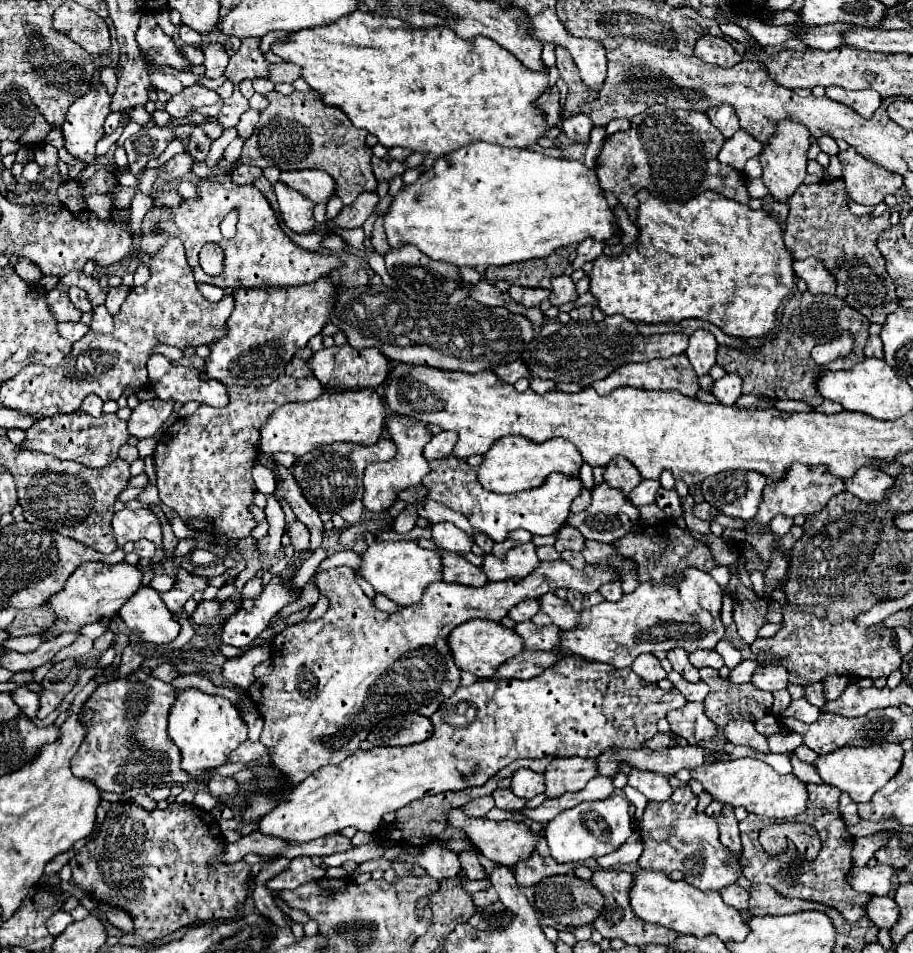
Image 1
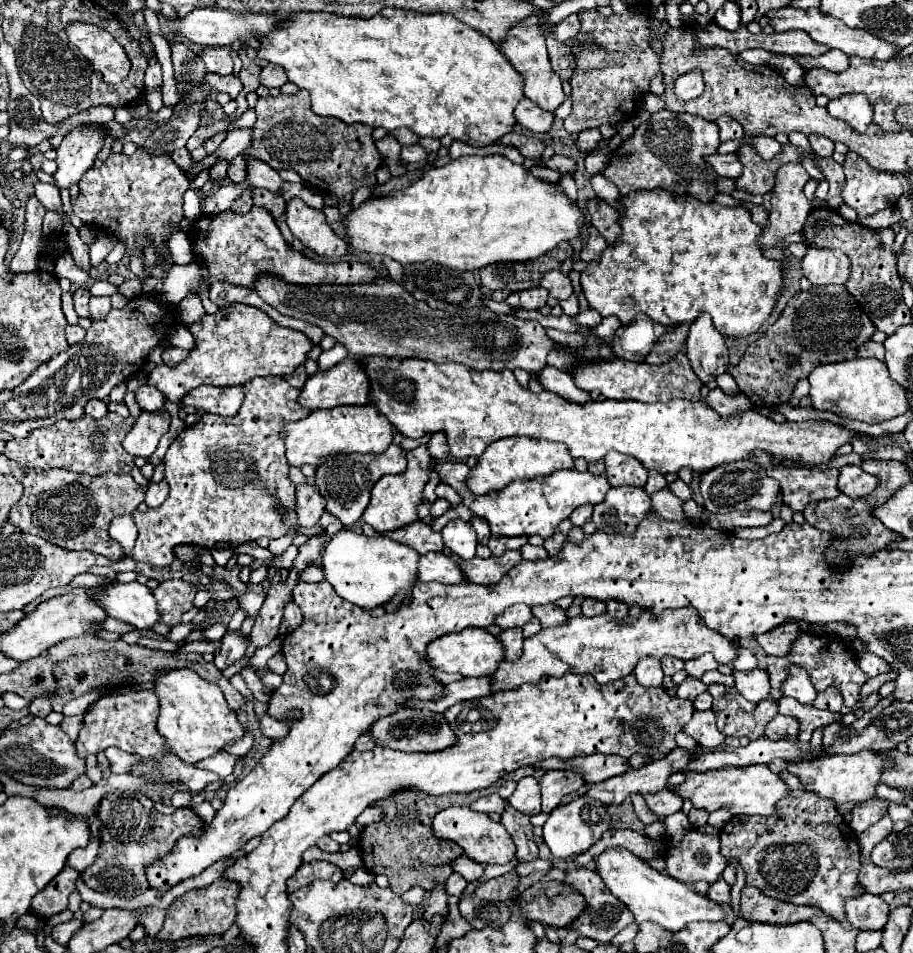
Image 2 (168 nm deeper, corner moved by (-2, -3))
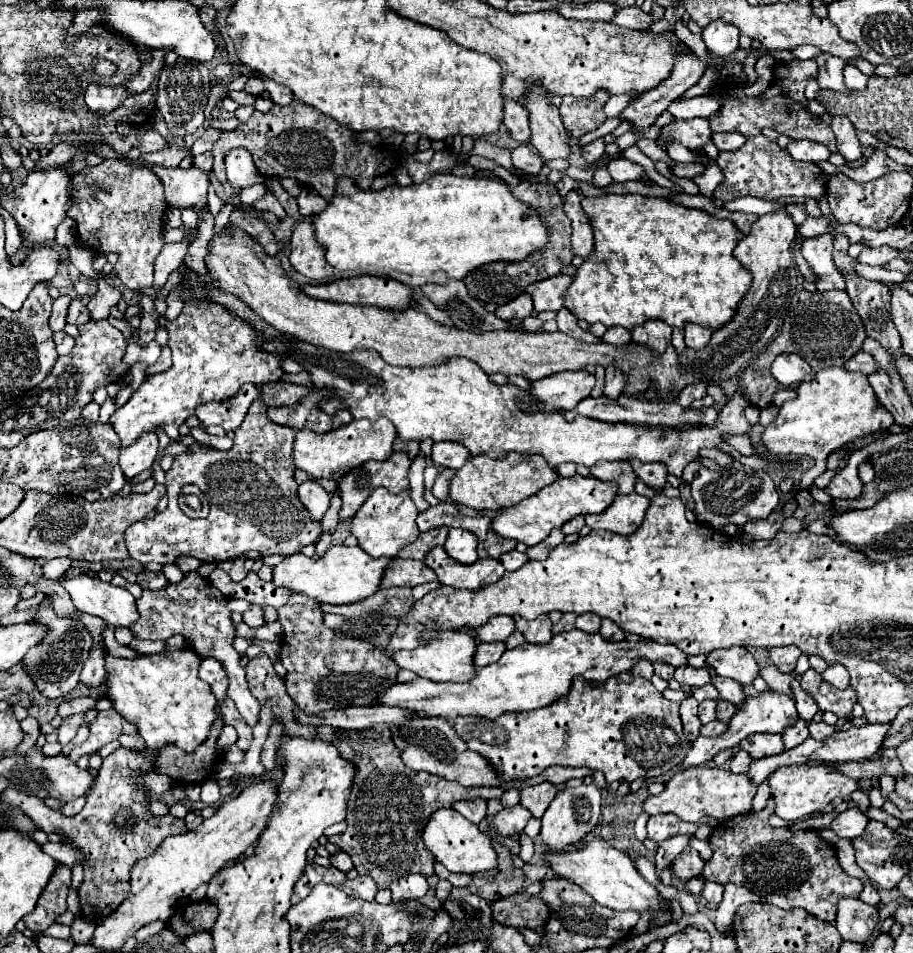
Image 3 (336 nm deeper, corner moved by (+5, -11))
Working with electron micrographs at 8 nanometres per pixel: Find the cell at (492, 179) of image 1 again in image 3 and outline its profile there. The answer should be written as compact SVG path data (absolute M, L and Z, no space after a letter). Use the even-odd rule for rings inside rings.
M441 173L441 175L433 175L429 179L425 179L421 185L409 185L409 187L385 187L381 191L361 191L357 187L353 187L349 183L349 179L341 179L341 183L337 183L337 195L333 197L333 201L327 205L325 211L321 211L315 221L315 235L317 241L321 241L321 245L325 245L327 249L327 261L337 269L337 271L351 271L351 273L367 273L367 275L379 275L379 277L391 277L411 289L423 285L423 283L447 283L447 279L465 279L467 273L471 273L473 269L487 265L487 263L495 263L495 261L523 261L527 259L533 251L539 251L541 247L545 247L549 243L549 229L547 225L541 221L539 213L529 207L527 203L523 203L521 199L517 199L511 191L509 185L503 183L499 177L491 179L491 177L477 177L477 175L453 175L453 173Z

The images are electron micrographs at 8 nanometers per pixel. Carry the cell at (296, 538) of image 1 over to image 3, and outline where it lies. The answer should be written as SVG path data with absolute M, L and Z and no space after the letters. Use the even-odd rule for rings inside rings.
M305 481L299 485L299 499L313 521L321 521L321 517L329 509L329 493L315 481Z

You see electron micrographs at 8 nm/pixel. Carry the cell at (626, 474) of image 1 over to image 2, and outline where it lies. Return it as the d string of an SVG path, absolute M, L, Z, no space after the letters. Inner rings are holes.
M610 451L604 457L604 465L606 465L608 481L610 481L612 487L618 487L618 485L644 487L644 483L646 483L648 471L644 469L642 463L638 463L638 459L632 459L624 453Z

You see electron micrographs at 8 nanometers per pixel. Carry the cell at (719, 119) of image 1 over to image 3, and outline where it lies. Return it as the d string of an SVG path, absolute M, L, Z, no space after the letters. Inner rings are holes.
M725 131L725 133L713 133L713 143L719 151L737 151L743 143L745 137L737 131Z

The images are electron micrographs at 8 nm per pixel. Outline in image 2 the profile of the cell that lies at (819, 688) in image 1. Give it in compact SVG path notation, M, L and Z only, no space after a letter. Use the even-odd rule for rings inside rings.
M796 665L788 669L788 677L784 679L780 691L784 697L794 697L804 705L812 705L812 701L816 699L816 689L810 683L810 675Z

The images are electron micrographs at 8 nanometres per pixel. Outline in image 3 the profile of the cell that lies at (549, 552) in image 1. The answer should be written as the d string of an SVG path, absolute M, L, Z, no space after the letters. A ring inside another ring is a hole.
M511 551L511 553L505 553L505 555L501 557L501 563L503 563L503 567L505 567L507 571L517 571L517 569L523 567L527 561L529 561L527 553L519 553L519 551Z

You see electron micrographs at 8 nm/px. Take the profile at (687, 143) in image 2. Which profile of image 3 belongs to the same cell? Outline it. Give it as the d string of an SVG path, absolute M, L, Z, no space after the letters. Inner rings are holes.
M689 119L689 121L671 121L669 125L661 127L657 145L667 147L669 143L681 143L687 149L703 149L709 141L711 141L711 129L709 129L709 121L707 119Z

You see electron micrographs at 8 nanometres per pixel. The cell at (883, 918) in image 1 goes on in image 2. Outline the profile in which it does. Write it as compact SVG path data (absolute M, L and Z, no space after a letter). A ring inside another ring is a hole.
M862 893L858 897L848 899L846 915L848 923L858 931L882 931L884 923L888 921L890 907L878 895Z

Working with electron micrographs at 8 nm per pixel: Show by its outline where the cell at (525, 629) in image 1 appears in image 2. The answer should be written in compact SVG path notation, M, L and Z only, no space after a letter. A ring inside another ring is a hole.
M506 629L498 635L500 643L504 643L504 657L508 661L516 661L522 655L522 629Z

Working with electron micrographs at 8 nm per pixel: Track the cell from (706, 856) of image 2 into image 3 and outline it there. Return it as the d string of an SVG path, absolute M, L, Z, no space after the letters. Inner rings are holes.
M685 847L673 861L673 873L679 879L689 881L689 879L699 877L703 873L703 865L705 865L705 861L701 859L701 855L695 849Z

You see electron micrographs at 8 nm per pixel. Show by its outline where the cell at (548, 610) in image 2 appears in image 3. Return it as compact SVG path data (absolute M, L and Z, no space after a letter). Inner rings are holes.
M539 615L533 621L525 621L521 617L513 617L513 619L517 621L517 629L525 635L529 643L549 643L549 639L553 637L549 615Z

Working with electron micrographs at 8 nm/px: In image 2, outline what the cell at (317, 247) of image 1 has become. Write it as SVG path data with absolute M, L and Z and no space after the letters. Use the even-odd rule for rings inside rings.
M254 189L252 191L252 199L254 199L254 207L262 207L272 215L274 223L282 231L284 241L288 245L292 245L294 237L292 237L292 233L290 233L290 229L286 225L286 201L280 195L276 195L276 193L268 191L268 189Z

